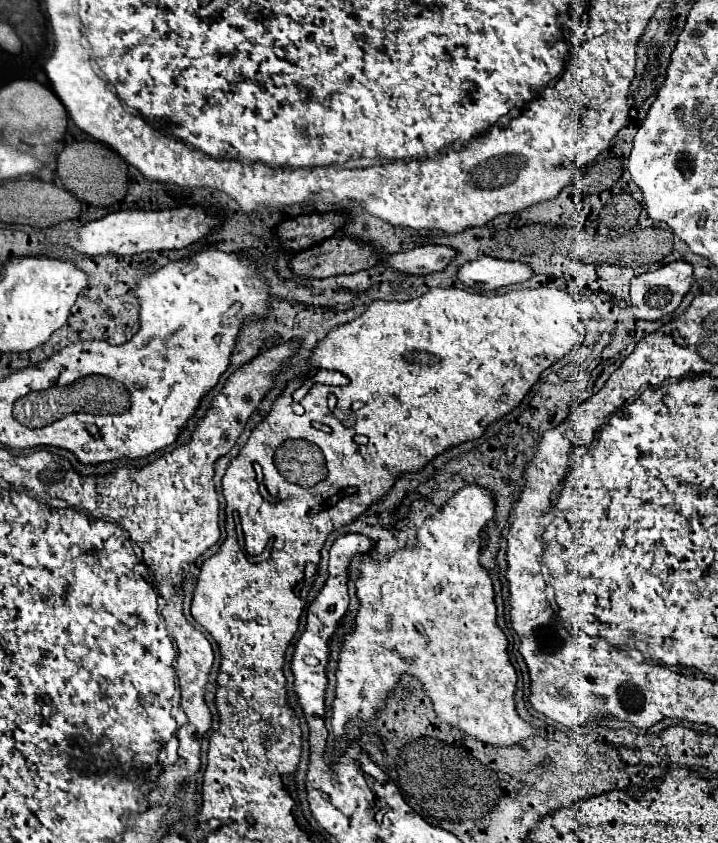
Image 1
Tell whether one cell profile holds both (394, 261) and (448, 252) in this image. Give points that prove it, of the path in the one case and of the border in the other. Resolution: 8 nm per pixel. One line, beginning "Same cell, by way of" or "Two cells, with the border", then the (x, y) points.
Same cell, by way of (421, 258)

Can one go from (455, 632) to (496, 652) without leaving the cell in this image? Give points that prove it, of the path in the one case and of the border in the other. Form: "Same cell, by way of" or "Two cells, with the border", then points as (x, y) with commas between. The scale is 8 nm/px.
Same cell, by way of (475, 643)

